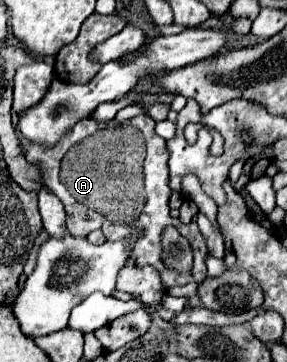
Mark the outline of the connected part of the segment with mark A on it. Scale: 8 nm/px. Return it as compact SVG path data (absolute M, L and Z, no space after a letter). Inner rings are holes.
M148 113L132 117L126 123L96 123L88 117L82 119L58 147L38 147L32 143L26 151L26 159L40 169L44 187L64 203L68 211L66 227L72 235L82 237L92 229L100 229L104 237L112 241L140 235L130 249L130 259L136 267L152 265L160 273L164 289L190 281L202 283L206 279L206 239L196 222L184 225L180 219L170 217L168 149L154 127L156 121ZM166 225L178 227L180 234L190 239L194 258L190 275L168 271L160 259L160 233Z

